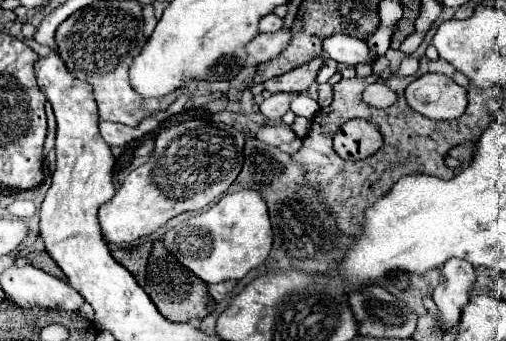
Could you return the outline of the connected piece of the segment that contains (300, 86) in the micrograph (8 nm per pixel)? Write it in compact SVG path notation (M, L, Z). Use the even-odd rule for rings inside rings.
M315 58L283 76L267 80L263 86L265 86L265 90L269 90L273 94L275 92L305 92L317 78L321 64L323 64L323 58Z

